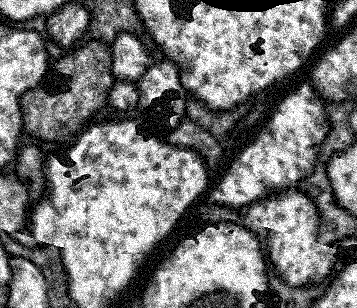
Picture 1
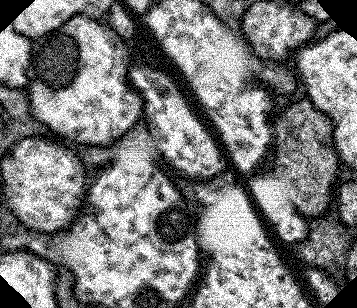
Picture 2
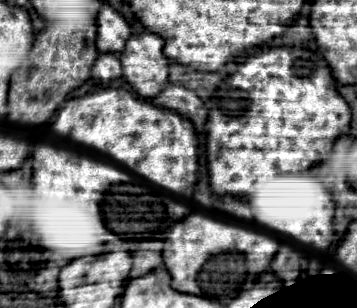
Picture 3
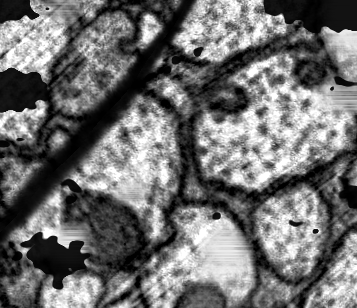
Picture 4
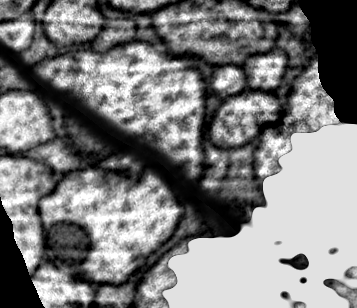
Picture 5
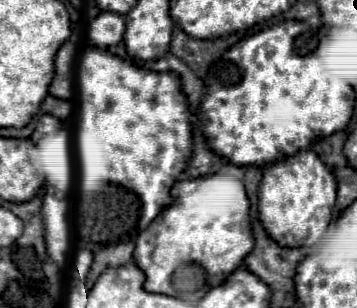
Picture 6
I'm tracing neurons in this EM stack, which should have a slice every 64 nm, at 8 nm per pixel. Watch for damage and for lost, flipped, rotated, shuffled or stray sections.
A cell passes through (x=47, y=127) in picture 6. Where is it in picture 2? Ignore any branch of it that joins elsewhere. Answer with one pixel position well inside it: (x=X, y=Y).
(x=278, y=79)

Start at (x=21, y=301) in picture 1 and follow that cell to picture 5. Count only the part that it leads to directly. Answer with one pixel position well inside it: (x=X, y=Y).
(x=16, y=35)

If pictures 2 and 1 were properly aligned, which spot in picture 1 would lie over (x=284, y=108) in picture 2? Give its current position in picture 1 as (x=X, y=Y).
(x=48, y=138)

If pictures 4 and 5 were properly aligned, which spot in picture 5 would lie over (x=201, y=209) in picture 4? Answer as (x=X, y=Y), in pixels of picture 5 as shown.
(x=163, y=195)

